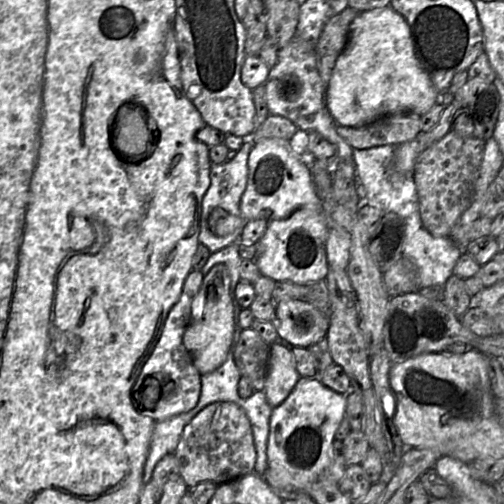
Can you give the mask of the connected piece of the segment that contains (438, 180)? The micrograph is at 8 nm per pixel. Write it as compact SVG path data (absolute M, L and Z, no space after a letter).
M450 130L443 138L424 150L417 158L413 179L416 187L420 218L423 227L434 237L449 237L452 228L462 213L471 205L475 184L480 175L484 156L485 140L483 138L462 136Z

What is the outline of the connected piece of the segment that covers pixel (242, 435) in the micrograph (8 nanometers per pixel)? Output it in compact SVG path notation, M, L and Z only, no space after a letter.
M211 403L185 427L174 454L178 473L188 489L201 482L213 482L218 486L254 472L256 450L250 421L236 403Z

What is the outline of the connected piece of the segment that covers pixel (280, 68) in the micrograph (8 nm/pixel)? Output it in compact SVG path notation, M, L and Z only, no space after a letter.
M295 34L285 47L278 50L277 63L270 69L264 88L270 114L287 118L299 131L320 133L334 146L335 158L350 163L353 149L338 134L335 121L326 107L326 88L317 69L315 47Z

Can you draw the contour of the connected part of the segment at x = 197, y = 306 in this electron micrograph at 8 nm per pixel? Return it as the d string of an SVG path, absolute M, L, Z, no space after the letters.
M219 263L203 277L199 292L191 304L191 320L183 334L183 344L201 375L219 368L226 360L233 338L233 306L230 276L226 265Z

